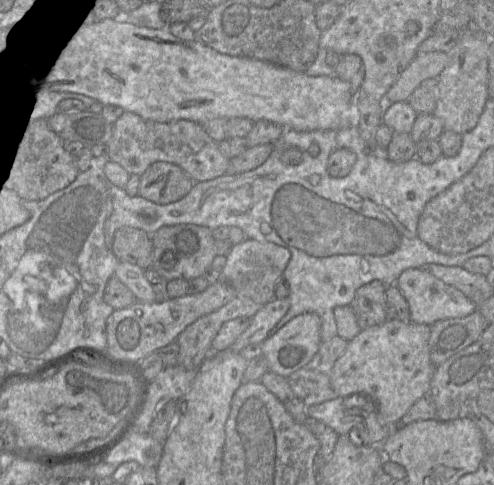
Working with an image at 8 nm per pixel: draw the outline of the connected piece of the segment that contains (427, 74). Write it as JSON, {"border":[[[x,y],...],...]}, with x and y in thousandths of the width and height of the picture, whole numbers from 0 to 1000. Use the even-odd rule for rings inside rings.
{"border":[[[905,107],[846,109],[785,186],[783,204],[796,212],[826,208],[858,165],[887,161],[909,126]]]}

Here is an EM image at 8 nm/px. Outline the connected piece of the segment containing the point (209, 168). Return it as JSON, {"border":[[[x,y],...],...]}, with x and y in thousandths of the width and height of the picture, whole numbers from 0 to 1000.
{"border":[[[257,229],[227,256],[227,280],[213,297],[213,318],[221,332],[235,334],[261,359],[285,361],[314,334],[340,334],[364,344],[395,375],[455,361],[466,334],[407,256],[385,247],[326,254]]]}

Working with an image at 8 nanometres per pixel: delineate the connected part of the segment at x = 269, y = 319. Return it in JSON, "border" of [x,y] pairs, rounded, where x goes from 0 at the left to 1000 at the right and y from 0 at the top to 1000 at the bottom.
{"border":[[[585,612],[555,614],[510,654],[506,672],[478,699],[464,722],[486,726],[506,709],[528,709],[549,678],[573,656],[587,633]]]}

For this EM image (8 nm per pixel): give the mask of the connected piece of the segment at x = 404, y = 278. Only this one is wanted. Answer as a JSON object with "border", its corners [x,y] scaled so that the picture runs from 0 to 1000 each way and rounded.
{"border":[[[826,553],[818,557],[800,588],[828,627],[830,662],[842,668],[872,672],[887,660],[935,656],[960,643],[968,633],[933,600],[899,584],[862,553]]]}

